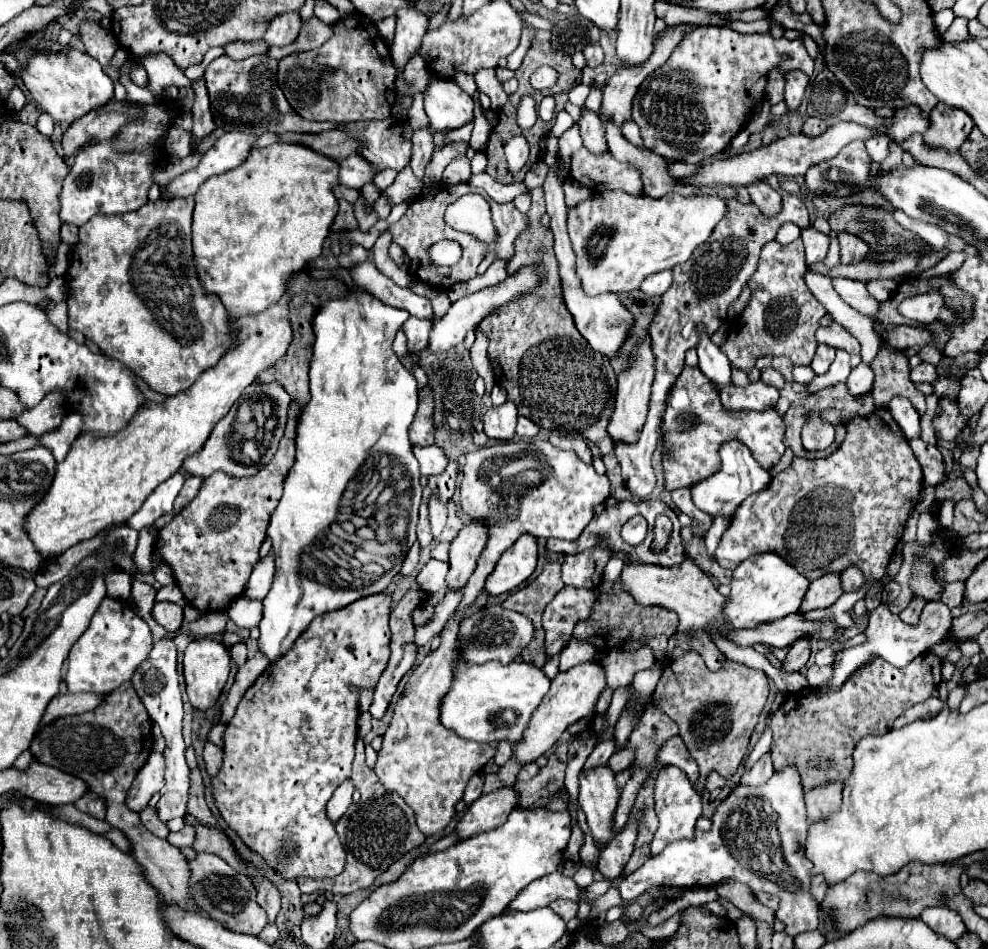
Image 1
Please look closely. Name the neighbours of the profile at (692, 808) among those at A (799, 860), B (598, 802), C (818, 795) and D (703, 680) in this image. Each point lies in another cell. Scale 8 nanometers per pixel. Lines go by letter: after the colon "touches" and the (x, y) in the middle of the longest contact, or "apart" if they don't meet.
A: touches (674, 841)
B: apart
C: apart
D: touches (695, 790)

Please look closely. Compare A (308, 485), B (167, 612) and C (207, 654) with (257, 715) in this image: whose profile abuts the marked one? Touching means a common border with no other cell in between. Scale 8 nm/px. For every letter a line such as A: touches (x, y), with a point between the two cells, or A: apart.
A: touches (323, 614)
B: apart
C: apart

